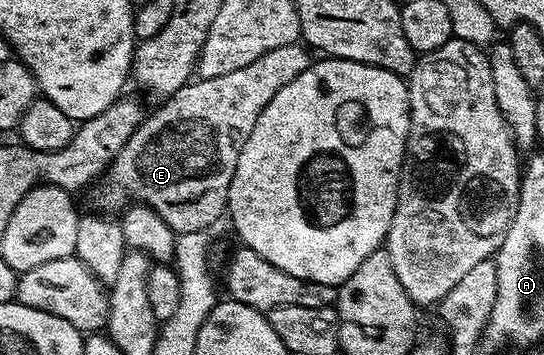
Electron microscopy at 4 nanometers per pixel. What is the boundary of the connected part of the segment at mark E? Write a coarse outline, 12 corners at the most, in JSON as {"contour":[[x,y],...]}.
{"contour":[[301,42],[198,77],[104,180],[176,233],[227,210],[244,141],[311,67]]}

